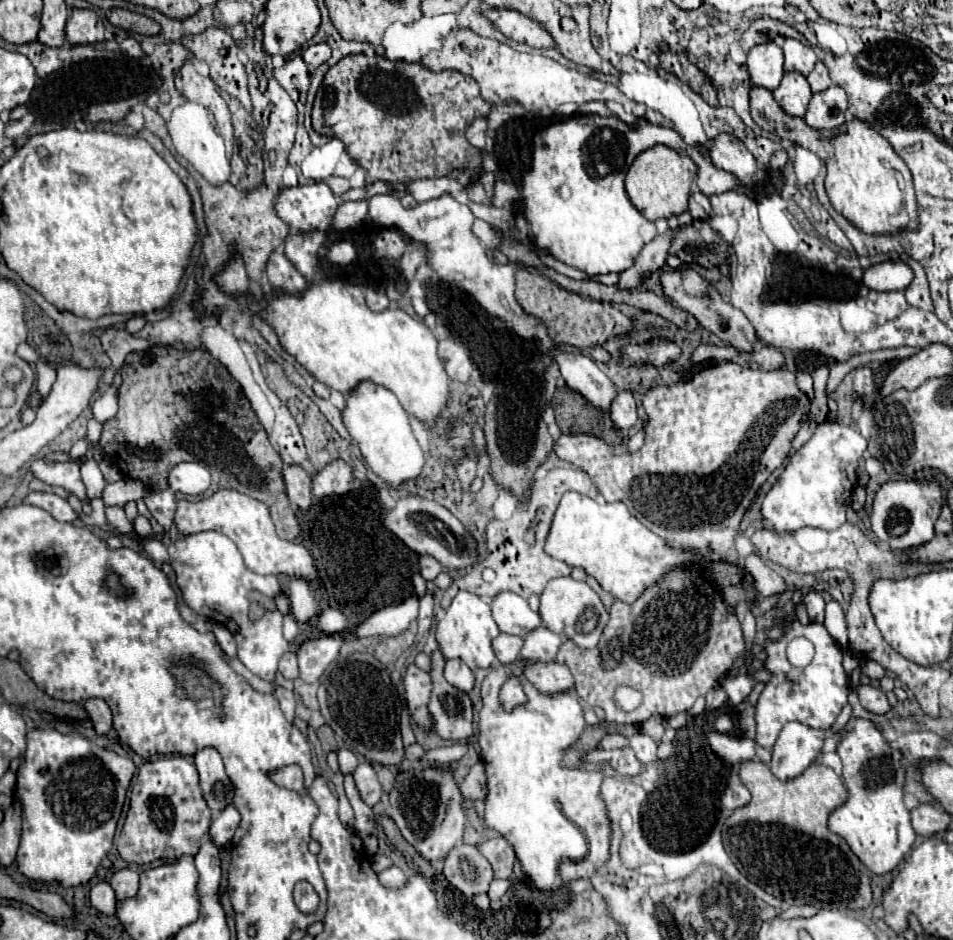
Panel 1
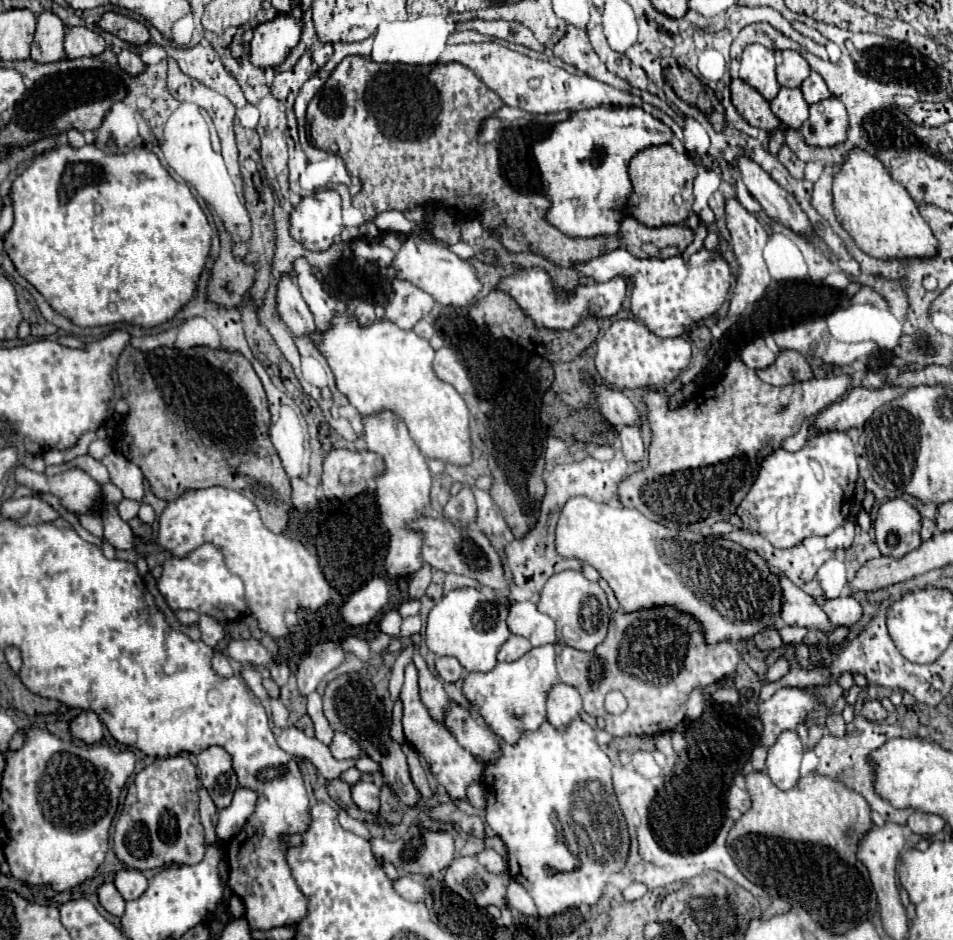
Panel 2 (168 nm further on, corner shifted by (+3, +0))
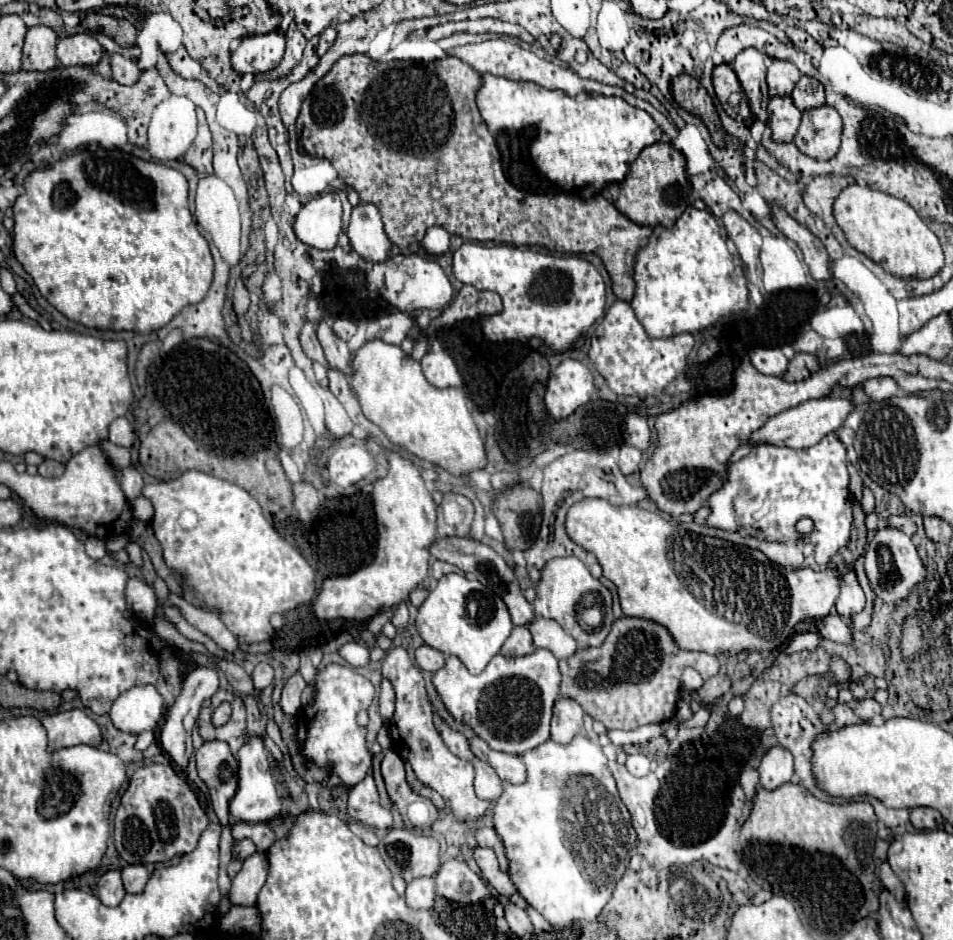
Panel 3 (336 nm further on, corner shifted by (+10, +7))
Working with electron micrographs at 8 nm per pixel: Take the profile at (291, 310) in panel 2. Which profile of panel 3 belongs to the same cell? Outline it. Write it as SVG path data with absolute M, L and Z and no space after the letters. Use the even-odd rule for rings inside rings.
M305 321L303 329L299 333L299 343L301 343L301 347L303 347L303 351L305 351L305 355L309 359L315 359L321 365L327 365L325 355L323 355L323 349L321 349L321 345L317 341L317 335L315 335L315 325L311 321Z

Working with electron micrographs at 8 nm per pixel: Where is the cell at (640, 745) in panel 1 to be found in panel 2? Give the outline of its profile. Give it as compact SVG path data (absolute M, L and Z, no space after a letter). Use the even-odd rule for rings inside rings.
M634 752L632 754L632 766L638 774L642 774L644 778L654 778L660 774L660 766L656 764L654 756L650 752Z

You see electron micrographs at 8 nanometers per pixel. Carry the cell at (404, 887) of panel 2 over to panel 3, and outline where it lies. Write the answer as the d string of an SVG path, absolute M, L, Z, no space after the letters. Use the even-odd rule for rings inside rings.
M419 877L407 883L405 901L411 909L431 909L433 899L435 899L435 889L431 877Z

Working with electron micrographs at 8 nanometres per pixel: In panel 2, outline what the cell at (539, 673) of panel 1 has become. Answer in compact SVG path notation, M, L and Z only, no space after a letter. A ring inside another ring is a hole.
M560 682L550 690L546 710L548 710L548 722L560 728L560 732L564 732L564 728L568 728L568 724L580 716L582 698L576 692L576 688Z

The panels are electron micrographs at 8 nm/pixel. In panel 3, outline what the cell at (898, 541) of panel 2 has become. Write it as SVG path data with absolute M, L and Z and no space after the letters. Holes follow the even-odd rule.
M891 525L877 529L875 537L869 541L869 547L865 547L865 571L875 595L887 603L905 599L911 587L925 579L925 565L921 563L913 541L903 531Z

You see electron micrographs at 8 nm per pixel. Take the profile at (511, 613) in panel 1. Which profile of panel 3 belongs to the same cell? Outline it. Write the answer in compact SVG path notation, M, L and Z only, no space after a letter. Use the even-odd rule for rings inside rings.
M535 617L531 623L527 623L527 629L533 637L535 647L549 649L557 659L569 657L569 653L577 651L577 643L573 641L573 637L569 637L569 633L565 633L553 619Z

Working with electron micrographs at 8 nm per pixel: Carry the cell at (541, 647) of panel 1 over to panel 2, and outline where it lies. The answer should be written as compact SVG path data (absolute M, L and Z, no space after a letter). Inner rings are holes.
M552 644L540 646L540 648L532 648L520 660L516 660L516 662L500 662L494 670L486 672L486 674L470 672L464 678L462 692L468 698L468 702L474 708L478 708L478 712L484 718L484 722L492 728L492 732L496 736L500 736L506 744L516 744L516 740L520 740L520 736L524 732L534 732L536 728L540 728L540 724L546 722L546 696L548 696L550 688L560 682L558 676L556 676L556 662L554 660L556 660L556 648Z

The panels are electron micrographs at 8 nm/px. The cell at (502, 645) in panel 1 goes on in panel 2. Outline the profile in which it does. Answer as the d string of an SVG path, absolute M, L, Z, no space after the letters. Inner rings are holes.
M510 636L508 642L498 652L498 662L514 662L520 656L524 656L524 652L530 652L530 650L532 650L532 644L528 644L528 640L524 640L522 636Z

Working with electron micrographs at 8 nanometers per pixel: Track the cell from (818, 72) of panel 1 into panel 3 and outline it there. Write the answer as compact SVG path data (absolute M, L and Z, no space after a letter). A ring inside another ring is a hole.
M803 75L799 79L799 83L795 85L795 89L791 93L791 99L801 111L805 111L805 109L811 109L813 105L823 105L825 103L825 89L817 79Z

